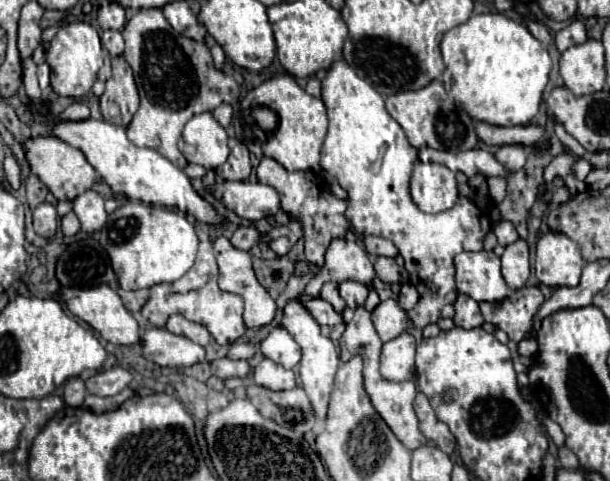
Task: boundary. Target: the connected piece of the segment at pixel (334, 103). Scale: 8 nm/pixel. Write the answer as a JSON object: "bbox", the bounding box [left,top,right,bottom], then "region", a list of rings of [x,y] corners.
{"bbox":[321,60,491,328],"region":[[[337,60],[327,70],[325,80],[321,82],[321,100],[327,106],[327,118],[329,118],[329,132],[323,142],[321,150],[321,168],[325,173],[337,178],[339,186],[347,190],[349,194],[349,208],[345,212],[347,220],[351,222],[353,230],[359,236],[383,236],[391,240],[399,254],[405,260],[405,270],[409,272],[409,282],[419,292],[417,306],[409,312],[411,322],[417,328],[425,328],[431,322],[437,322],[441,318],[441,310],[447,304],[453,304],[458,292],[455,288],[455,270],[453,270],[453,258],[455,254],[465,250],[481,250],[483,238],[491,228],[489,216],[477,208],[469,198],[459,196],[455,206],[447,212],[439,214],[425,214],[421,212],[409,194],[409,178],[413,170],[413,162],[417,160],[417,150],[407,142],[403,128],[389,116],[385,110],[385,102],[379,92],[365,80],[361,80],[355,70],[345,62]]]}

